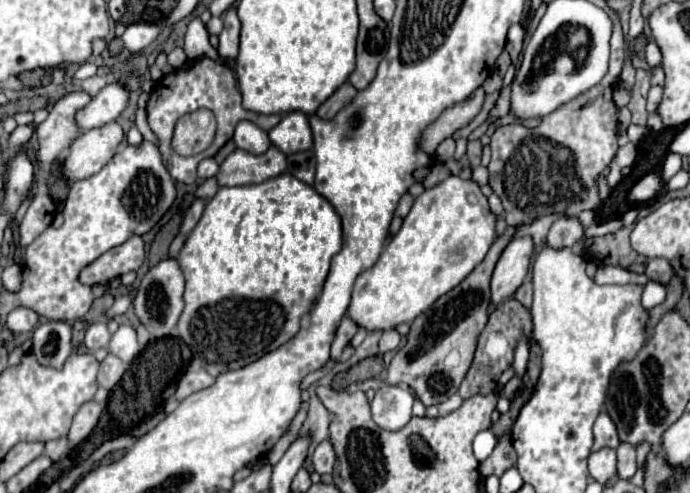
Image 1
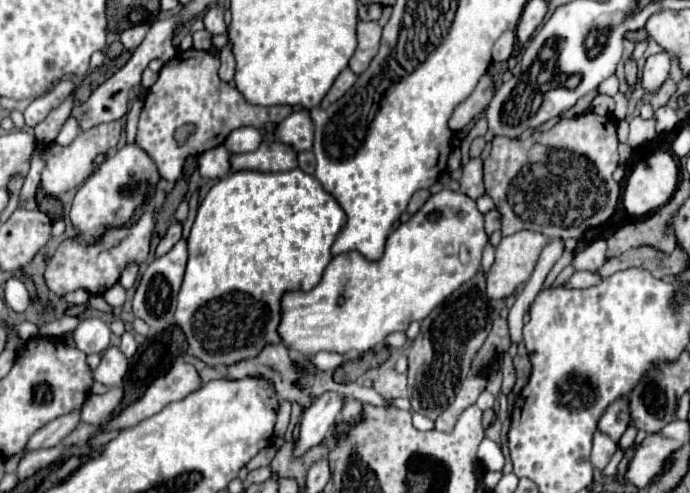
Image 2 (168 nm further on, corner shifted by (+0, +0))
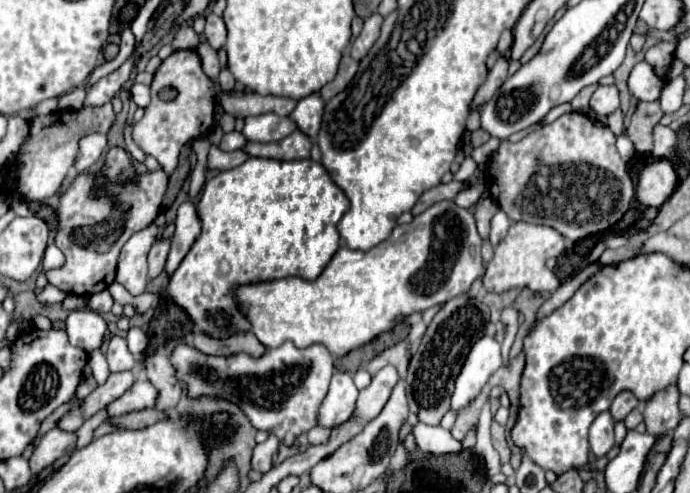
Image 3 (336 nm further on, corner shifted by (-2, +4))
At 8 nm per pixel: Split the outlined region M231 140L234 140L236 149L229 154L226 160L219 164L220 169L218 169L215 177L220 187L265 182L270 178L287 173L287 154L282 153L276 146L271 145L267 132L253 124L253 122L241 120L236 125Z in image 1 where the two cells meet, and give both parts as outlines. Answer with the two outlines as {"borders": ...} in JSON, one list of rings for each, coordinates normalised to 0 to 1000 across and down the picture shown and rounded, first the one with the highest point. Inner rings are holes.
{"borders":[[[[349,243],[341,258],[335,284],[339,284],[342,302],[362,308],[362,312],[383,312],[391,300],[393,286],[387,268],[367,247]]],[[[396,294],[383,312],[374,314],[341,302],[317,333],[312,361],[319,379],[384,369],[416,351],[414,323],[416,312]]]]}

